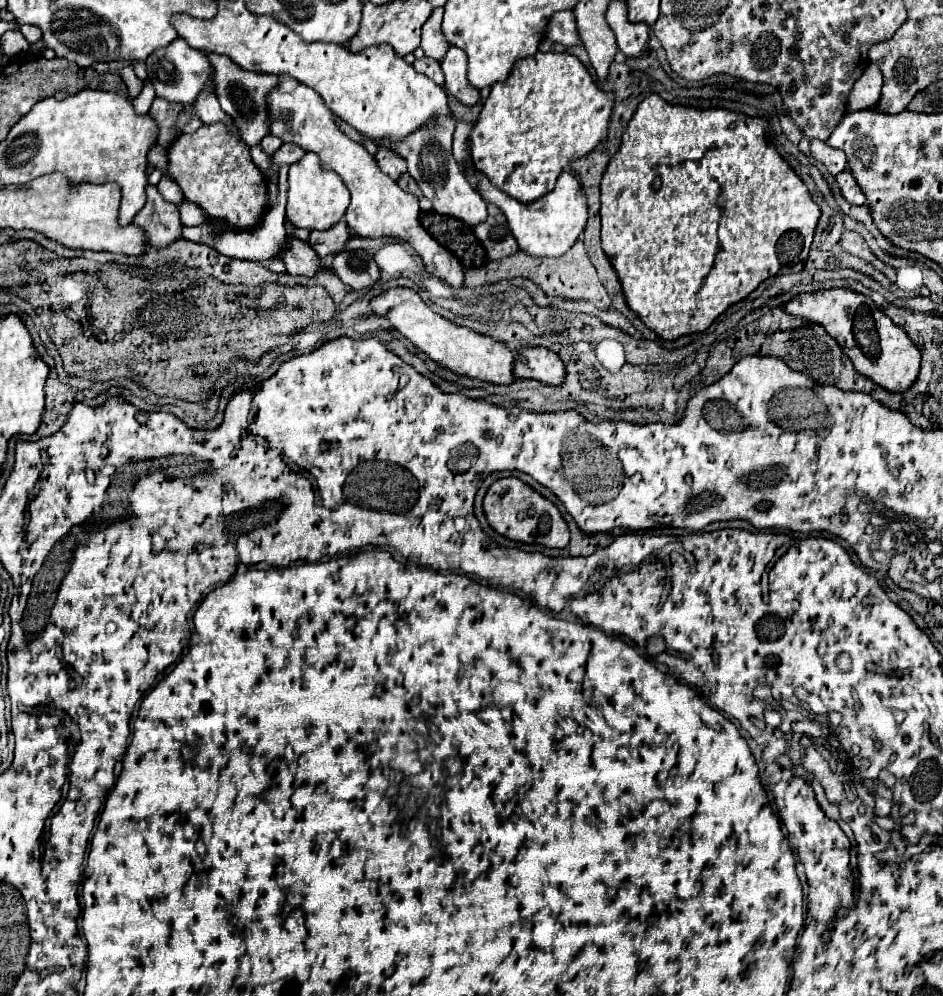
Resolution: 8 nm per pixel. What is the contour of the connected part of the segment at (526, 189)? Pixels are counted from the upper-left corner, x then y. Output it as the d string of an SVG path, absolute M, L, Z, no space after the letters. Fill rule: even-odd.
M538 51L528 59L520 59L504 83L492 85L490 95L480 111L478 123L470 133L474 167L506 195L522 203L530 203L552 191L560 171L566 165L582 159L584 155L590 155L604 139L608 139L612 103L612 93L604 91L602 85L594 81L588 69L580 63L580 59L570 53Z

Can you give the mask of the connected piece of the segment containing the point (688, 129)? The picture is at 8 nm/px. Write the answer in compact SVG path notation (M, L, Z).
M650 95L636 109L634 117L630 119L622 135L622 145L618 153L610 159L608 169L604 171L602 185L600 185L602 249L618 273L628 307L642 319L642 323L648 329L652 329L662 339L672 341L672 339L678 339L680 335L706 331L720 313L724 313L730 305L748 297L764 279L776 275L782 267L796 265L808 257L812 237L816 233L816 225L822 211L812 201L806 183L796 175L796 171L788 165L788 161L768 141L766 129L768 129L768 119L764 117L744 117L742 113L716 109L716 107L698 109L698 107L670 105L660 95Z

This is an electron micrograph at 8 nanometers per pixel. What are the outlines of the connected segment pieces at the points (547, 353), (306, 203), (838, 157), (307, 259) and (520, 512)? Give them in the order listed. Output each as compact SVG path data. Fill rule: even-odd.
M520 347L514 355L512 373L520 379L538 379L548 385L558 385L564 379L564 363L546 347Z
M306 153L300 161L290 165L288 171L288 203L286 203L286 217L304 229L324 231L338 223L350 205L350 191L346 189L340 175L334 171L326 171L320 165L316 153Z
M812 139L810 151L812 151L814 159L818 159L820 163L824 163L826 169L828 169L832 175L838 175L842 169L846 169L846 155L844 155L844 151L834 149L834 147L828 147L826 141Z
M290 239L288 241L286 249L282 249L282 261L286 265L286 271L292 273L292 275L312 277L322 267L314 249L300 239Z
M516 477L496 479L486 491L482 507L484 507L490 527L496 533L500 533L512 541L538 543L538 545L546 545L546 547L558 547L558 549L566 547L570 541L568 525L562 519L558 507Z

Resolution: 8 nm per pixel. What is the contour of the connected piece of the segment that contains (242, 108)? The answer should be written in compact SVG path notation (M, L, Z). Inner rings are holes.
M208 55L210 67L212 67L212 81L216 87L216 95L220 99L222 109L236 121L242 141L246 145L258 145L264 135L268 135L266 125L266 93L276 87L278 77L276 75L264 75L256 71L244 71L240 65L232 63L226 55Z

